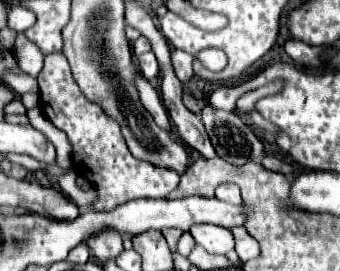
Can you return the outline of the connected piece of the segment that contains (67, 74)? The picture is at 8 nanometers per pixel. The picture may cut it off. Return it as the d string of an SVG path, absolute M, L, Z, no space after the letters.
M52 52L46 56L44 68L38 74L38 84L44 114L56 128L66 132L72 144L72 166L76 174L88 180L98 192L96 202L92 202L90 208L110 212L116 206L130 202L134 198L166 198L178 186L180 175L177 172L154 166L150 162L136 160L130 154L116 122L112 122L100 110L100 106L92 104L82 96L78 84L72 78L68 60L62 52Z

